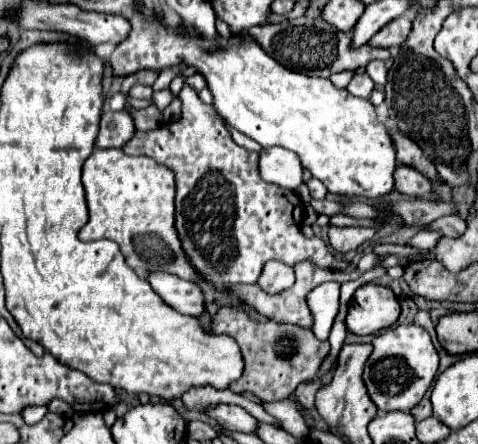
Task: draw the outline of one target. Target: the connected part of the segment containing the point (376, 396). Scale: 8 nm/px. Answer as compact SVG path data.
M416 323L398 325L378 333L372 345L374 351L368 357L362 375L372 403L380 413L412 409L416 403L420 403L438 371L438 351L434 349L428 331Z

